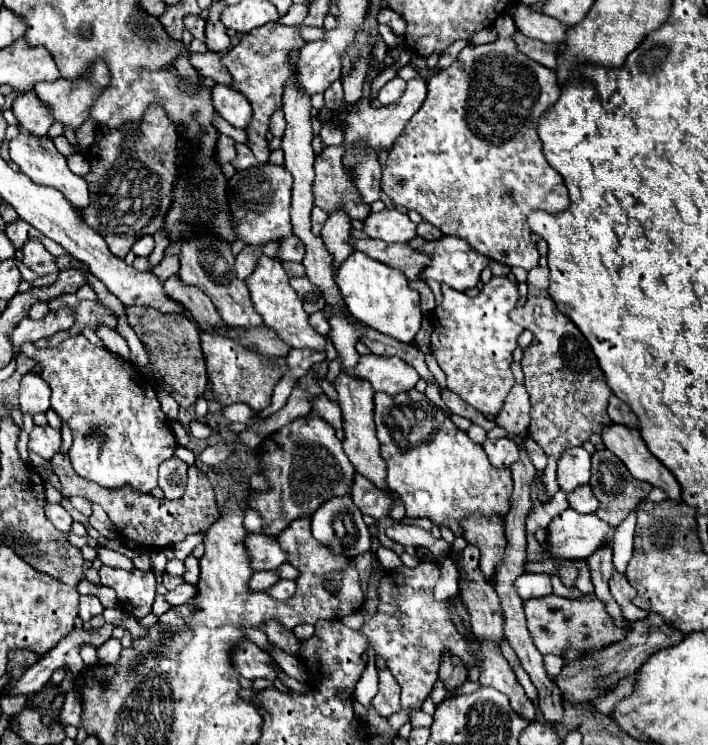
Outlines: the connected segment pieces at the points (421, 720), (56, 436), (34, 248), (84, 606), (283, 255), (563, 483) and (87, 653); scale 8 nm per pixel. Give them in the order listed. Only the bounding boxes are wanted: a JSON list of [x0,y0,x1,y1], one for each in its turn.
[[410,709,432,728],[28,425,62,461],[22,239,58,275],[80,595,104,623],[278,235,304,261],[558,447,590,495],[80,645,98,666]]

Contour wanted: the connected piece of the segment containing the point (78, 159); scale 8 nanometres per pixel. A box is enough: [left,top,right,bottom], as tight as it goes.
[68,153,88,175]

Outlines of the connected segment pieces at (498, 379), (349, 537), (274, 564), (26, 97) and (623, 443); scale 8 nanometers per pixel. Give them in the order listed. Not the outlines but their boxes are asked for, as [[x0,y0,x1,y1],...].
[[430,276,524,415],[312,495,372,559],[246,533,288,571],[12,93,54,135],[602,425,682,503]]

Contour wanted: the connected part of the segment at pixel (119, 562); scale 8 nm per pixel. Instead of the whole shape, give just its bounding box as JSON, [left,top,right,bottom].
[98,547,134,571]

